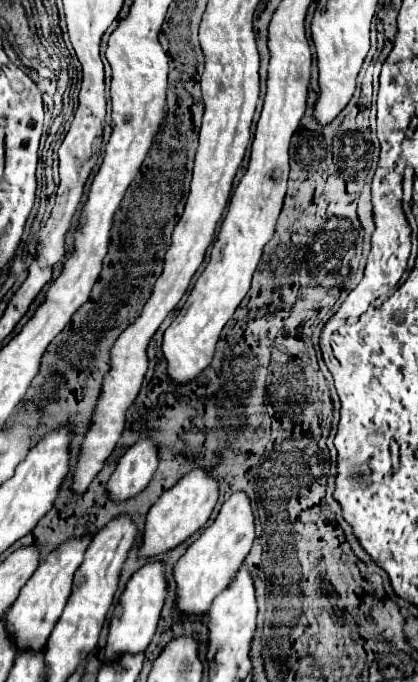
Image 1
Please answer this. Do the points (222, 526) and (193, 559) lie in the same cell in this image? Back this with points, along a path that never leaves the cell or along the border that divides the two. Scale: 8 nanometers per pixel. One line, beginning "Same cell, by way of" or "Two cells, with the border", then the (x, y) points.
Same cell, by way of (210, 548)

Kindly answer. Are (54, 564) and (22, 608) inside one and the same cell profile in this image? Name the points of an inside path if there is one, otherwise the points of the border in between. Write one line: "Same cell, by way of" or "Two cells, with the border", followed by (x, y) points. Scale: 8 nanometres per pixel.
Same cell, by way of (40, 590)

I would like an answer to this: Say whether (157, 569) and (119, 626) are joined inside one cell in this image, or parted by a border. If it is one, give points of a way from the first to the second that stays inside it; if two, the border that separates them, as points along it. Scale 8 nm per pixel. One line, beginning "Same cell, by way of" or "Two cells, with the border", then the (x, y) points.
Same cell, by way of (134, 612)

